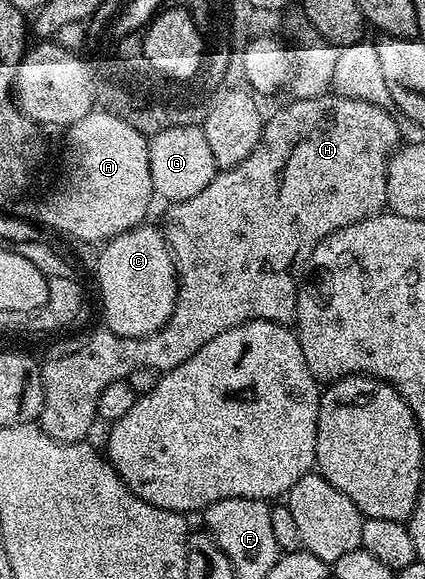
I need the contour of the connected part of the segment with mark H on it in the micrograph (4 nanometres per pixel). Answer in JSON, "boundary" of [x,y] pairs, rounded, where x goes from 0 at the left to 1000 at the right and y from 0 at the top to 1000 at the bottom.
{"boundary":[[[788,159],[760,161],[755,168],[732,168],[729,171],[687,171],[680,181],[668,181],[642,202],[633,200],[621,211],[621,225],[612,235],[607,254],[569,275],[548,292],[529,292],[511,297],[508,307],[494,316],[494,323],[466,330],[456,344],[416,347],[398,352],[395,370],[386,375],[381,401],[386,418],[395,421],[395,432],[405,435],[405,449],[414,453],[414,475],[419,480],[419,497],[414,503],[414,528],[400,544],[400,551],[367,575],[355,575],[348,582],[282,582],[275,575],[261,575],[252,565],[233,565],[172,610],[151,610],[144,617],[122,617],[113,625],[94,630],[94,648],[99,668],[104,670],[104,694],[99,696],[96,713],[89,732],[99,746],[146,765],[176,769],[195,763],[198,755],[216,741],[216,732],[228,732],[226,698],[231,682],[249,675],[249,668],[271,658],[299,655],[306,641],[325,641],[325,634],[353,634],[369,641],[393,641],[419,634],[419,627],[438,627],[456,606],[475,606],[494,585],[513,585],[522,572],[541,572],[581,554],[642,554],[656,561],[685,563],[696,551],[696,494],[718,470],[720,459],[734,449],[739,427],[758,420],[786,399],[805,392],[824,392],[824,385],[842,385],[852,378],[887,375],[889,370],[906,366],[913,352],[911,344],[911,292],[915,273],[934,261],[944,249],[941,216],[944,211],[929,200],[920,202],[911,187],[875,178],[861,178],[847,171],[824,171],[821,168],[795,168]]]}

